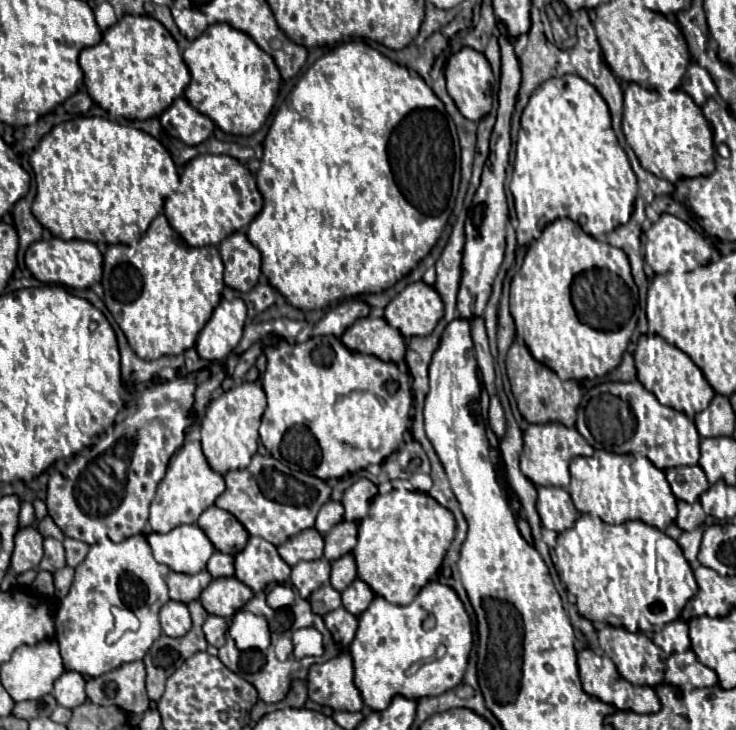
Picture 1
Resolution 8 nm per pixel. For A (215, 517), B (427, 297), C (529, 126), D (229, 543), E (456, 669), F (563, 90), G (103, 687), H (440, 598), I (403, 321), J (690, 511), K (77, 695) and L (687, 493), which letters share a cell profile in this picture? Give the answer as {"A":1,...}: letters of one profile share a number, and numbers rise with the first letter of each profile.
{"A":1,"B":2,"C":3,"D":1,"E":4,"F":3,"G":5,"H":4,"I":2,"J":6,"K":7,"L":8}

